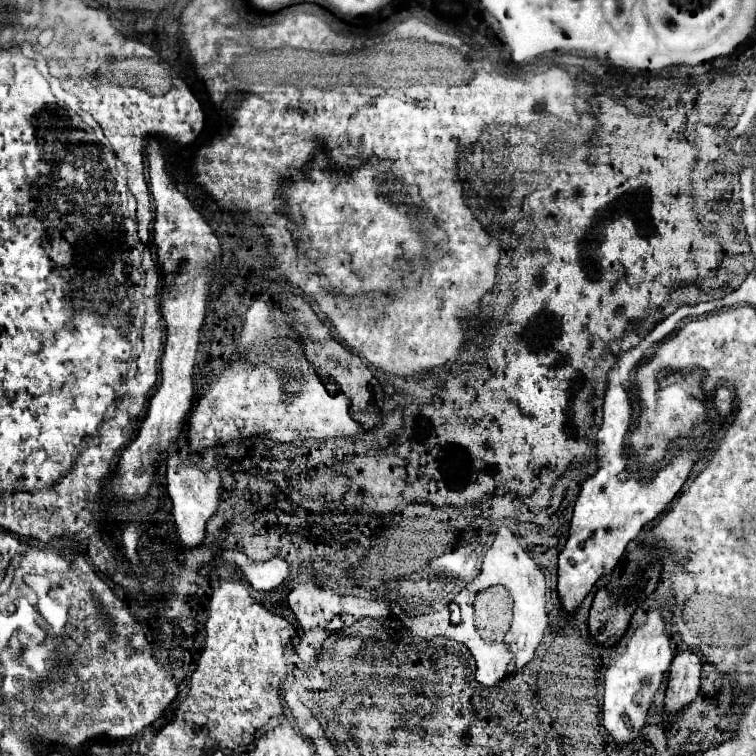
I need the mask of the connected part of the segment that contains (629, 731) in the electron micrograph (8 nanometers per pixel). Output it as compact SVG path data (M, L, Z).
M655 606L647 620L633 630L625 652L605 672L605 702L603 702L603 726L617 746L631 744L647 722L655 692L661 688L665 672L673 660L669 636L665 632L665 620L659 606Z

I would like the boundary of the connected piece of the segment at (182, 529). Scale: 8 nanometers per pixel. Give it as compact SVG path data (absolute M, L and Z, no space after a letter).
M169 456L167 458L167 494L171 496L172 515L183 546L185 548L199 546L205 536L205 524L217 512L217 506L219 506L219 494L221 494L219 470L203 472L199 466L187 464L181 456Z

